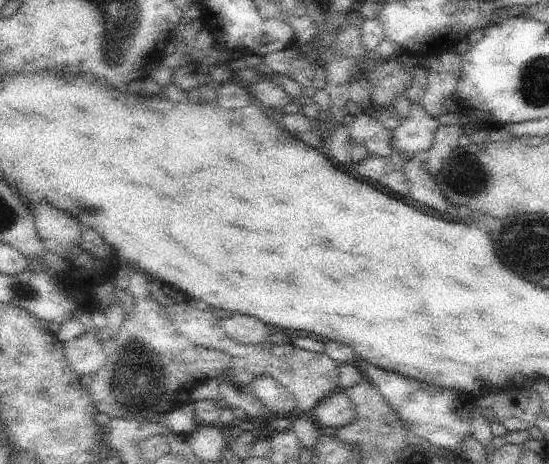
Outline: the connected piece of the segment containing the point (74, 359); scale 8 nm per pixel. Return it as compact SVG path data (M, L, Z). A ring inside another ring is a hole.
M85 331L80 337L62 344L65 358L80 378L82 375L92 377L106 363L107 355L103 342L93 333Z

